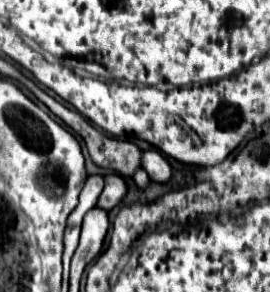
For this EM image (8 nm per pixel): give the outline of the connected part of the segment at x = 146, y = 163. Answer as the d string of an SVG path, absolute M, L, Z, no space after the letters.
M156 149L142 153L142 167L146 169L146 173L150 175L152 181L166 183L170 179L170 165Z

